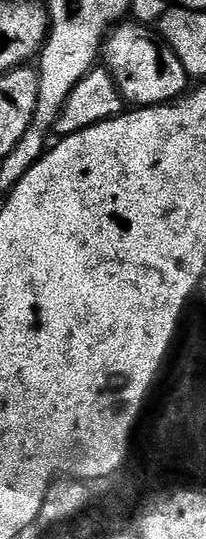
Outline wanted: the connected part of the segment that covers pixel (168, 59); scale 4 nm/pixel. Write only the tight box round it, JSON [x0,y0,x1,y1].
[102,22,190,108]

